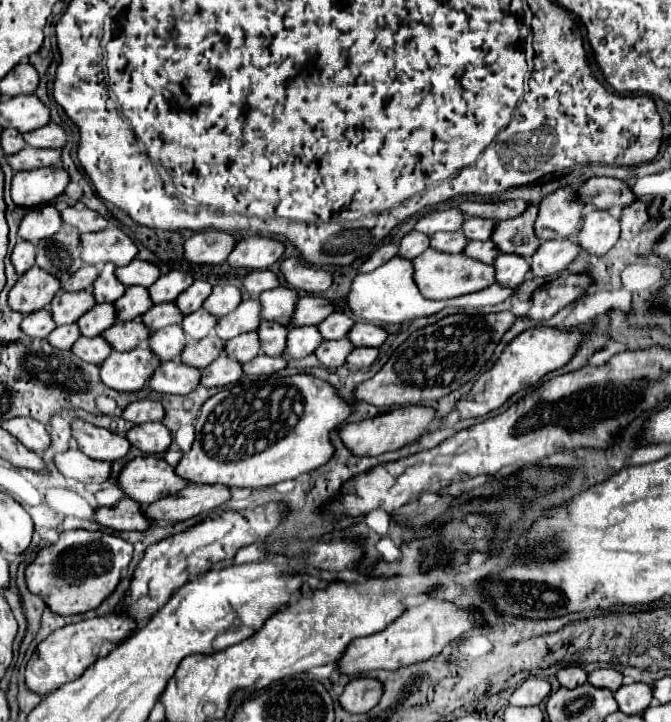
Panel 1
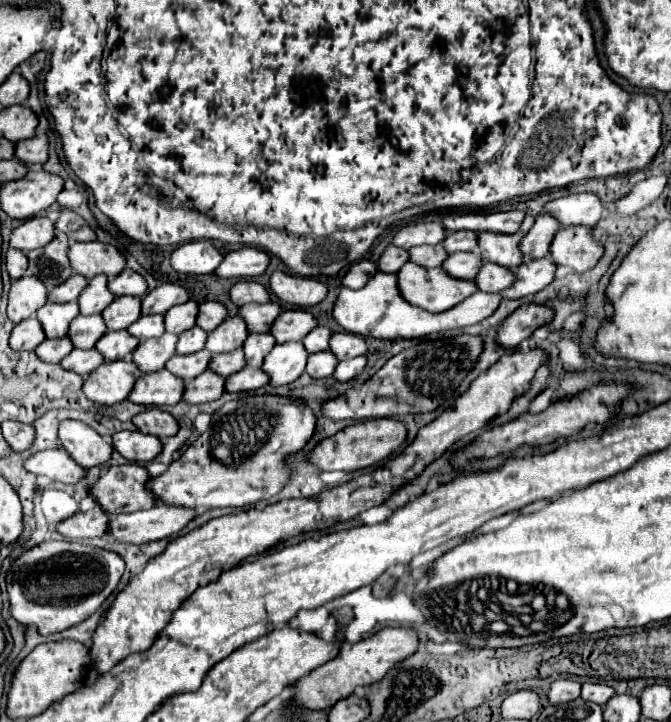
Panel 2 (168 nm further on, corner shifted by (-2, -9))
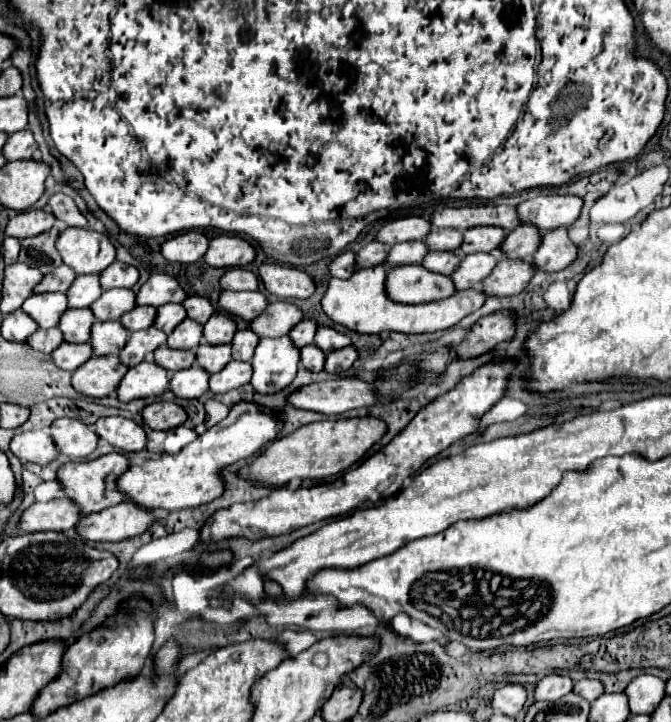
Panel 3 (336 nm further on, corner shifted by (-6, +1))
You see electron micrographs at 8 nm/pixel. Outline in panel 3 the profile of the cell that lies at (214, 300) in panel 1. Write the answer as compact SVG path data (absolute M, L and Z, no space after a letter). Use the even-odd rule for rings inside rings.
M188 296L182 302L182 306L186 310L186 316L200 322L200 324L206 324L206 320L214 314L214 306L202 296Z

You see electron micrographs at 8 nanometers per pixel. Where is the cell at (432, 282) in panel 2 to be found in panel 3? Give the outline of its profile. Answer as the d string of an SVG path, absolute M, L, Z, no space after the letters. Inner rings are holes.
M398 266L396 270L388 270L386 276L386 294L392 302L400 304L424 304L424 302L436 302L452 296L456 290L452 286L452 280L448 276L428 272L422 266Z

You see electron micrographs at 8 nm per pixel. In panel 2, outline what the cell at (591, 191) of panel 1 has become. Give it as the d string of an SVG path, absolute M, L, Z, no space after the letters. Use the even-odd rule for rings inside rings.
M592 192L570 194L564 198L556 198L544 206L544 212L552 214L564 226L596 226L596 222L604 216L602 200Z

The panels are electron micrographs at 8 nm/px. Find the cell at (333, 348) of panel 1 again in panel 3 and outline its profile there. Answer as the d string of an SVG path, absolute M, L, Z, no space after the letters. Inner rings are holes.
M314 344L300 348L300 362L310 372L320 372L324 368L324 358L326 358L326 354L320 352L320 348Z

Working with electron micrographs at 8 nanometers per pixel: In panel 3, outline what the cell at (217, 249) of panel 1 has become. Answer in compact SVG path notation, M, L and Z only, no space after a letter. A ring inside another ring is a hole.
M186 232L172 236L160 246L160 254L166 260L180 264L198 262L204 256L204 250L208 250L208 238L200 232Z

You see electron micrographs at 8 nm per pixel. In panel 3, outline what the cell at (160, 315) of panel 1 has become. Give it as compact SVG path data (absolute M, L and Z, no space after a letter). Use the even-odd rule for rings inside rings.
M136 306L134 310L122 314L120 322L128 332L134 332L134 330L150 328L154 318L156 318L156 308L152 308L152 306Z

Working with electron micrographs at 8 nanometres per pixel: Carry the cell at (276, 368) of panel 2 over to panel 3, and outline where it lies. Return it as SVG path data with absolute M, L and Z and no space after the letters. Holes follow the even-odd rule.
M288 336L280 338L260 338L254 358L252 358L252 378L250 384L262 394L274 394L286 388L298 370L300 350L292 346Z

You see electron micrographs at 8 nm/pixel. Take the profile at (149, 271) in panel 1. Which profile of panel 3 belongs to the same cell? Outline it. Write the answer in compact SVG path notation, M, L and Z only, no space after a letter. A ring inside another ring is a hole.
M112 262L106 270L100 272L100 286L102 290L110 288L132 288L138 280L138 270L130 264Z

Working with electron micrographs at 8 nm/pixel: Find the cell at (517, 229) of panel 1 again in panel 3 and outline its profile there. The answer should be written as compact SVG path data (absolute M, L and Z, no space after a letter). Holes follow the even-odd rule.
M476 226L472 230L464 230L464 242L460 248L466 254L492 252L500 246L502 240L504 240L504 230L500 230L498 226Z

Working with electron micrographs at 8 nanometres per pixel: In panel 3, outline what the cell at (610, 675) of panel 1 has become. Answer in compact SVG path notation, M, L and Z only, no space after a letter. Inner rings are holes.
M584 678L580 682L574 684L574 694L580 694L584 700L588 702L594 702L598 696L604 694L604 686L598 682L598 680L590 680L590 678Z

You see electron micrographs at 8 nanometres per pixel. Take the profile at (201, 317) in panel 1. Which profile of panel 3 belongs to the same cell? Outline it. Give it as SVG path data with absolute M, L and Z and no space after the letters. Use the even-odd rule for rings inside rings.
M186 318L168 336L166 344L170 348L178 348L178 350L196 350L196 346L200 344L200 340L202 340L202 326L198 322L192 322L190 318Z

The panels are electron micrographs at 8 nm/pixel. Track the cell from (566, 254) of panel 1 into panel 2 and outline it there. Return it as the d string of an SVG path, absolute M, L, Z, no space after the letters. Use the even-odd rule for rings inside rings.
M548 256L526 260L516 270L516 284L512 284L512 288L508 288L508 292L500 292L500 294L510 296L510 298L532 296L554 280L554 272L556 272L556 264Z

